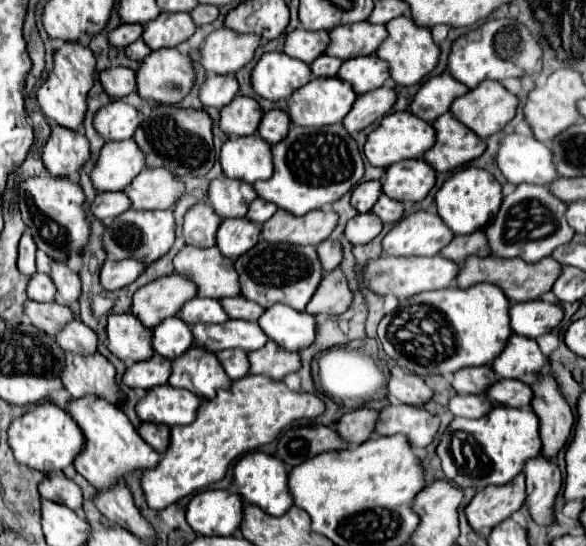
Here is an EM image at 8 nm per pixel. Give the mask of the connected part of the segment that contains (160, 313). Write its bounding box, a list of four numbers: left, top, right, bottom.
[132,273,196,329]

